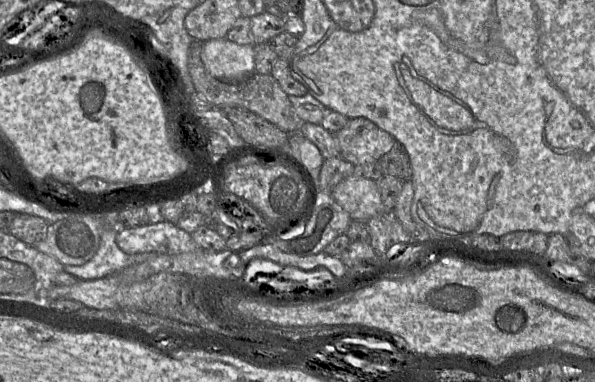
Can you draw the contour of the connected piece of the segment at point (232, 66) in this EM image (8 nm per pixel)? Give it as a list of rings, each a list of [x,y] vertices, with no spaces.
[[[224,39],[208,40],[202,44],[201,60],[206,71],[223,82],[240,82],[255,73],[254,46],[239,45]]]

